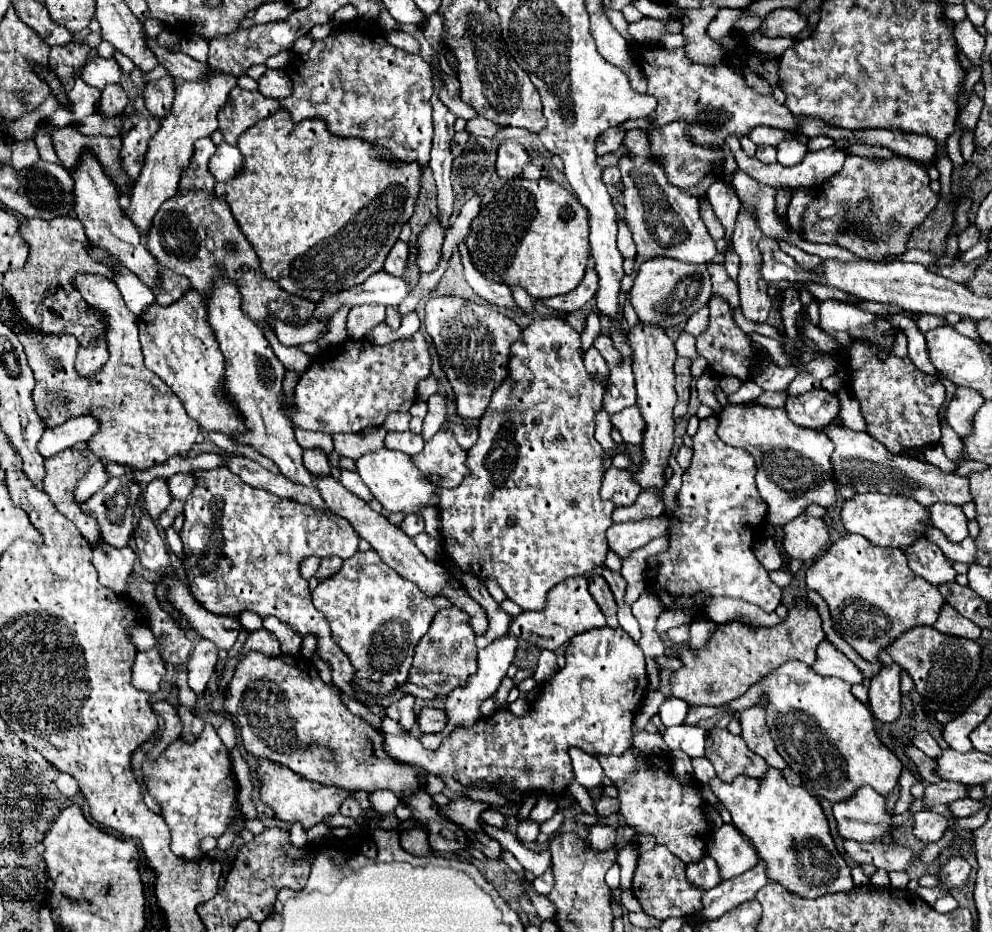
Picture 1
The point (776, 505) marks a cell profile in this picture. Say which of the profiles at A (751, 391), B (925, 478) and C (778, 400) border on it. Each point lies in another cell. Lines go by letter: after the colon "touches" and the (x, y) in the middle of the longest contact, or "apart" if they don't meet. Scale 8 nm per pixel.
A: touches (737, 404)
B: touches (831, 455)
C: touches (769, 406)

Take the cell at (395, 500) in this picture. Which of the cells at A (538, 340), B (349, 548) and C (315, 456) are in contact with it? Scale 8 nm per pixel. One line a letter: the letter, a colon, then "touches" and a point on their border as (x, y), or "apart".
A: touches (438, 497)
B: apart
C: apart

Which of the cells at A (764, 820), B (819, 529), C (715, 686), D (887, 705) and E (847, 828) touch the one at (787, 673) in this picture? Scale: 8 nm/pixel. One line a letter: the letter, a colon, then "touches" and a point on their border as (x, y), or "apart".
A: touches (809, 791)
B: apart
C: touches (768, 674)
D: touches (870, 711)
E: touches (858, 791)

